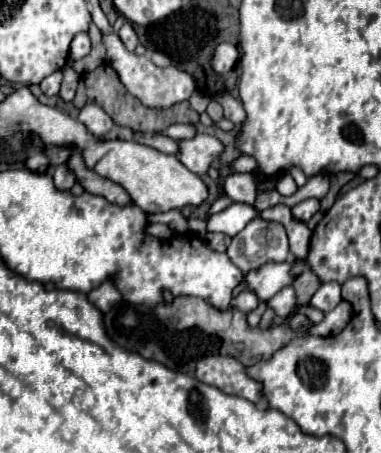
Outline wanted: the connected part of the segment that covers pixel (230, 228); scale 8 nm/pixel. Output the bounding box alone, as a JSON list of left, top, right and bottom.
[208,204,256,236]

